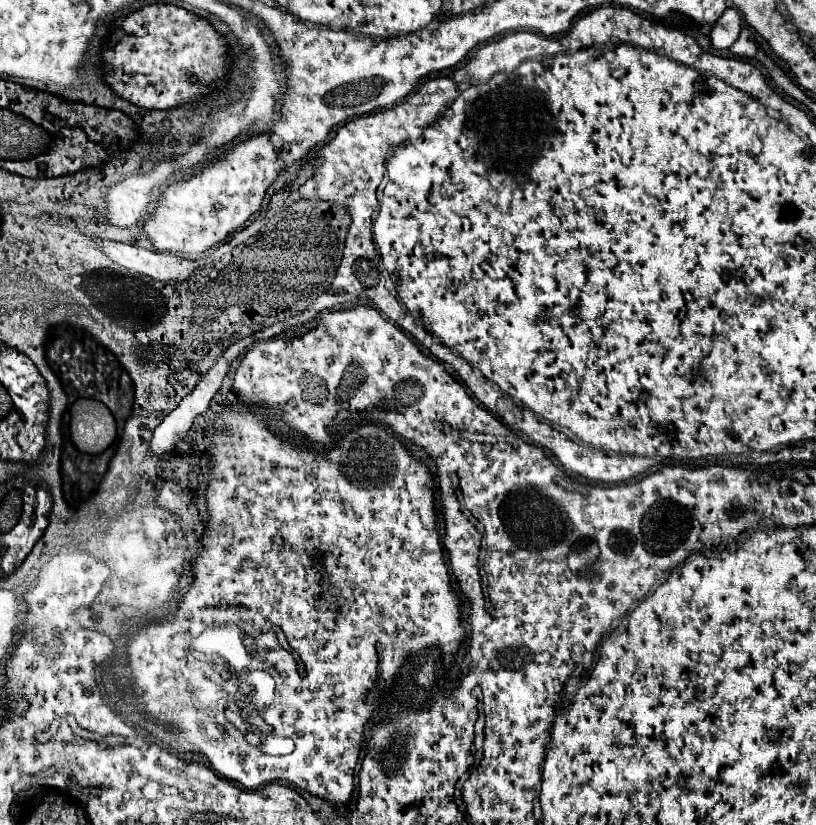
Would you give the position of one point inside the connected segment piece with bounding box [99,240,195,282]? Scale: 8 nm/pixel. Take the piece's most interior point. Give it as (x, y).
(166, 267)

